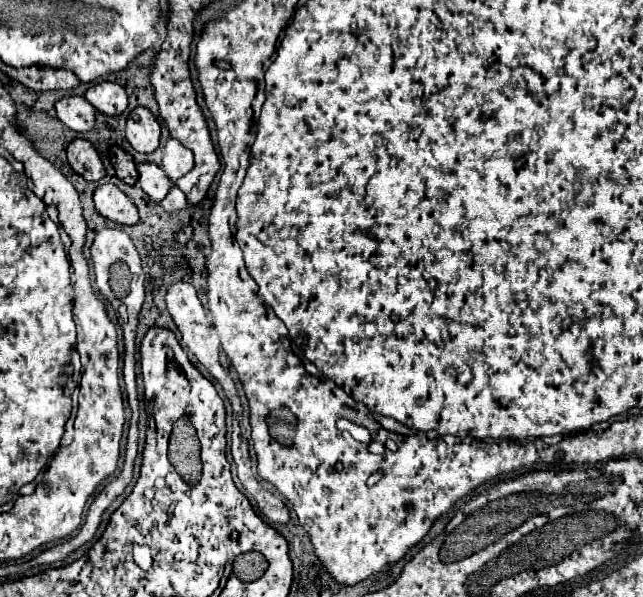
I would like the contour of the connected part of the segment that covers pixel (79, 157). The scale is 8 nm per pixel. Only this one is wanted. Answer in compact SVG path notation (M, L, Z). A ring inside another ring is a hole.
M74 139L74 141L70 141L66 153L68 153L70 167L78 175L82 175L86 181L100 181L106 175L102 161L100 161L100 155L90 141Z

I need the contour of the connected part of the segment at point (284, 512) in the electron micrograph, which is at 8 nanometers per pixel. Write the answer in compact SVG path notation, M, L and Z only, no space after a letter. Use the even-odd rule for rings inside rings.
M238 463L238 477L240 477L244 489L256 499L258 511L264 517L268 517L270 521L278 521L278 523L288 523L290 521L290 507L286 505L287 499L272 483L262 479L258 473L256 473L256 479L254 479L250 463ZM264 486L274 486L274 493L264 489Z

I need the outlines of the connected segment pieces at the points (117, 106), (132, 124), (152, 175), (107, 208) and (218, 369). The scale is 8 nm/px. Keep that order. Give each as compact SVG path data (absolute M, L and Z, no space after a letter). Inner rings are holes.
M102 81L98 85L92 85L84 97L92 107L96 107L106 115L120 115L126 111L128 105L124 87L112 81Z
M134 107L126 121L126 139L138 153L152 153L160 145L160 125L146 107Z
M138 163L138 183L152 201L162 201L170 189L170 179L154 163Z
M104 183L94 191L94 205L98 213L110 221L122 225L134 225L138 221L138 211L128 195L124 195L116 185Z
M176 281L174 285L170 285L170 289L166 291L166 307L168 307L168 313L172 315L178 331L180 331L182 347L196 355L196 359L208 369L208 373L214 379L218 379L218 383L222 385L224 393L228 393L228 397L234 397L232 401L236 403L236 387L234 387L234 381L232 380L236 381L237 379L240 382L238 374L232 367L230 359L220 347L221 343L218 341L218 339L220 340L220 335L213 325L214 317L212 317L208 305L205 307L201 300L198 299L198 293L196 293L194 285L190 285L186 281Z

